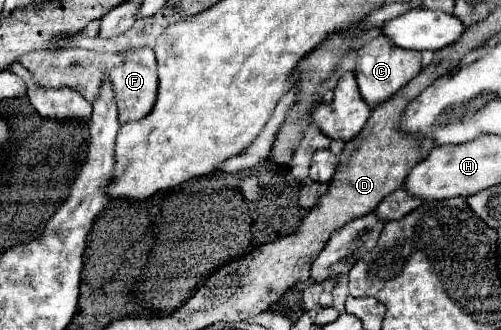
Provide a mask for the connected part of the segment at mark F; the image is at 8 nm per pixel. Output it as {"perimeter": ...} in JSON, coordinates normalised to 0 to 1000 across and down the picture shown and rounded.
{"perimeter":[[[156,145],[132,158],[92,158],[72,152],[56,158],[40,176],[40,194],[68,230],[68,242],[92,267],[144,267],[156,273],[176,309],[188,309],[200,285],[200,255],[208,236],[224,248],[224,273],[232,285],[236,364],[251,376],[255,364],[279,364],[307,327],[315,285],[315,224],[311,224],[311,170],[303,145],[271,145],[251,158],[200,167],[200,176],[176,170]]]}

